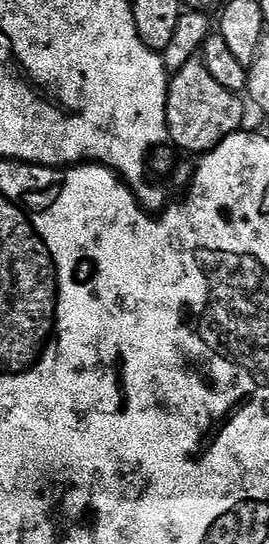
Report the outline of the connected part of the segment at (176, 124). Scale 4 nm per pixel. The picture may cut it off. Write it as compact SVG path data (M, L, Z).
M194 59L185 63L180 70L170 78L167 87L167 135L170 144L176 150L184 149L187 153L202 155L217 148L229 135L240 132L243 125L243 101L244 98L233 91L225 91L213 75L209 75L209 67L201 59Z

